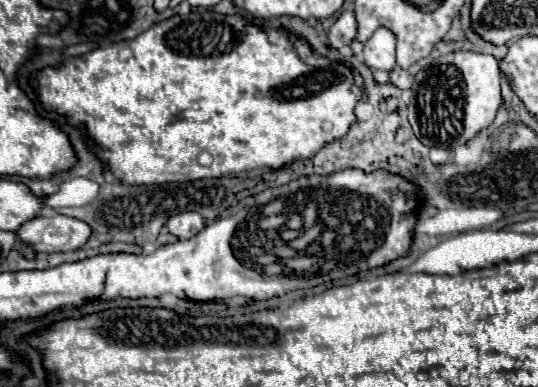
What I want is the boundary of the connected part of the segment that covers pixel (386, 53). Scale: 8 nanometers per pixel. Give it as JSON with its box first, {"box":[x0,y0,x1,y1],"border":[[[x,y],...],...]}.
{"box":[364,27,396,71],"border":[[[380,27],[364,45],[364,63],[370,69],[380,69],[380,71],[392,71],[396,65],[396,55],[394,55],[394,47],[396,47],[396,37],[392,35],[392,31]]]}

